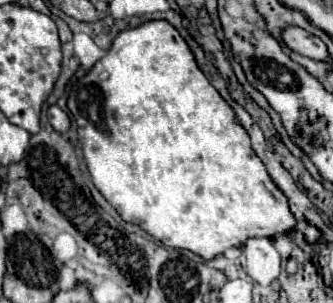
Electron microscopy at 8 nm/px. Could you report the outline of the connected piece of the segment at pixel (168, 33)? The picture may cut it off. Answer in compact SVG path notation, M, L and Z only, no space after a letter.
M146 21L138 27L120 31L116 35L112 47L108 49L108 53L82 79L76 81L76 85L72 87L70 97L68 97L68 109L72 111L72 115L78 123L78 135L82 139L84 161L90 171L90 179L92 179L94 187L104 195L104 199L118 211L118 215L124 221L138 225L148 235L162 241L166 247L188 249L208 261L208 259L214 259L216 255L222 255L230 247L244 245L244 241L250 237L274 237L278 233L288 233L296 225L294 215L288 209L288 201L286 201L284 193L272 183L270 175L266 173L266 167L252 151L248 133L244 131L244 127L240 127L236 123L234 111L220 97L220 93L210 85L210 81L204 77L204 73L198 69L190 47L186 45L186 41L180 37L180 33L168 21Z

